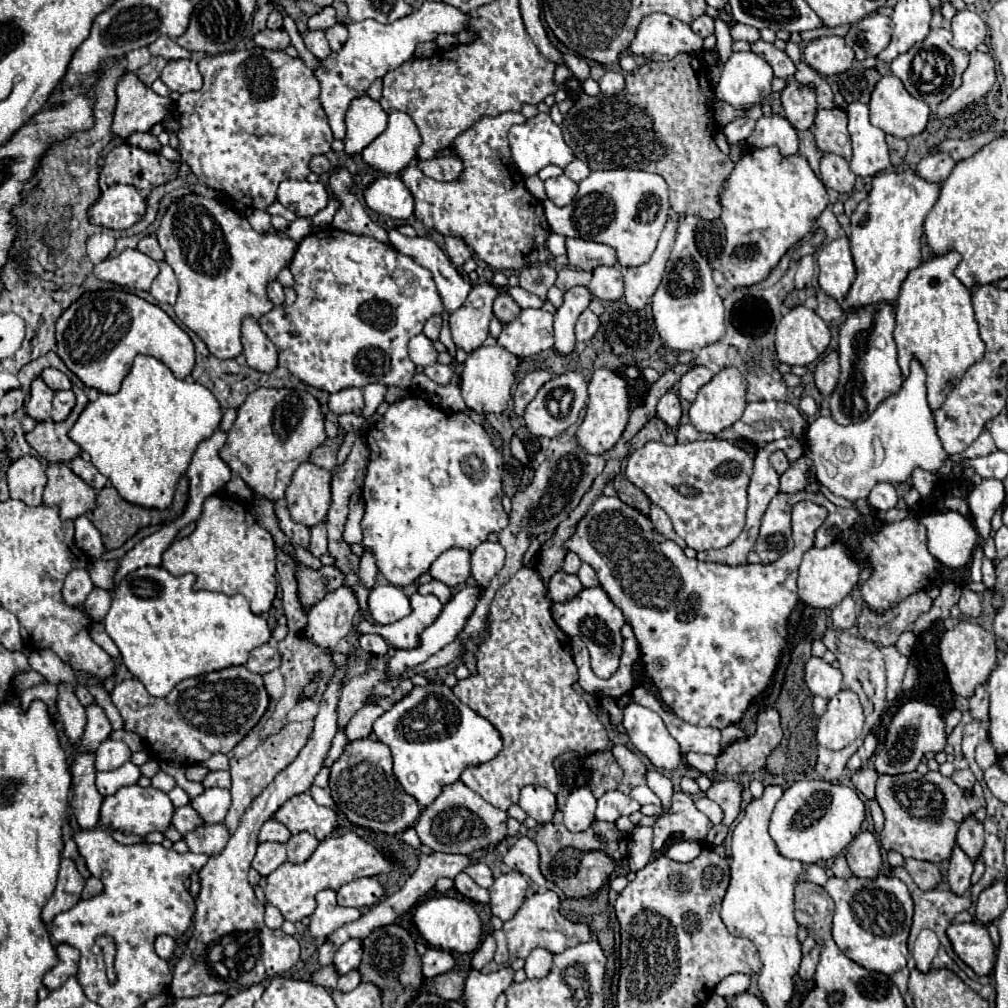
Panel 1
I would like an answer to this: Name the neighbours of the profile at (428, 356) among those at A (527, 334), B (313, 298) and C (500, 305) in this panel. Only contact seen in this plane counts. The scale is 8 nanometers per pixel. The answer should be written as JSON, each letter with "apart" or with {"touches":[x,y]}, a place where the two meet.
{"A":"apart","B":{"touches":[407,348]},"C":"apart"}

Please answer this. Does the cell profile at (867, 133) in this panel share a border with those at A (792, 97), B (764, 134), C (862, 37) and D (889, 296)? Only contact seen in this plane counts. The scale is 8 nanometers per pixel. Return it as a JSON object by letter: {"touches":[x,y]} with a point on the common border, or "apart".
{"A":"apart","B":"apart","C":"apart","D":{"touches":[882,171]}}

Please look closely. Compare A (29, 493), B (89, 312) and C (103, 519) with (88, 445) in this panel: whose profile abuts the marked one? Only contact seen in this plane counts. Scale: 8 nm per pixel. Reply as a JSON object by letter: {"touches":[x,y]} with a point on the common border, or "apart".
{"A":"apart","B":{"touches":[154,358]},"C":{"touches":[145,506]}}

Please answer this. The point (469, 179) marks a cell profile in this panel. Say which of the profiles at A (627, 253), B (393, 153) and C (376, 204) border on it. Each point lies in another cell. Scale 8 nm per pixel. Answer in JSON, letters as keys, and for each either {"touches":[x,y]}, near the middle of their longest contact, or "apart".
{"A":{"touches":[546,217]},"B":{"touches":[404,168]},"C":{"touches":[410,190]}}

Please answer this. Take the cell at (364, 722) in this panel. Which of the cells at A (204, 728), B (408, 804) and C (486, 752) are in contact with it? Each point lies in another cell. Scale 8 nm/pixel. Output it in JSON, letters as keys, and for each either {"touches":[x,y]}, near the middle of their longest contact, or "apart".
{"A":"apart","B":{"touches":[359,738]},"C":{"touches":[376,719]}}

